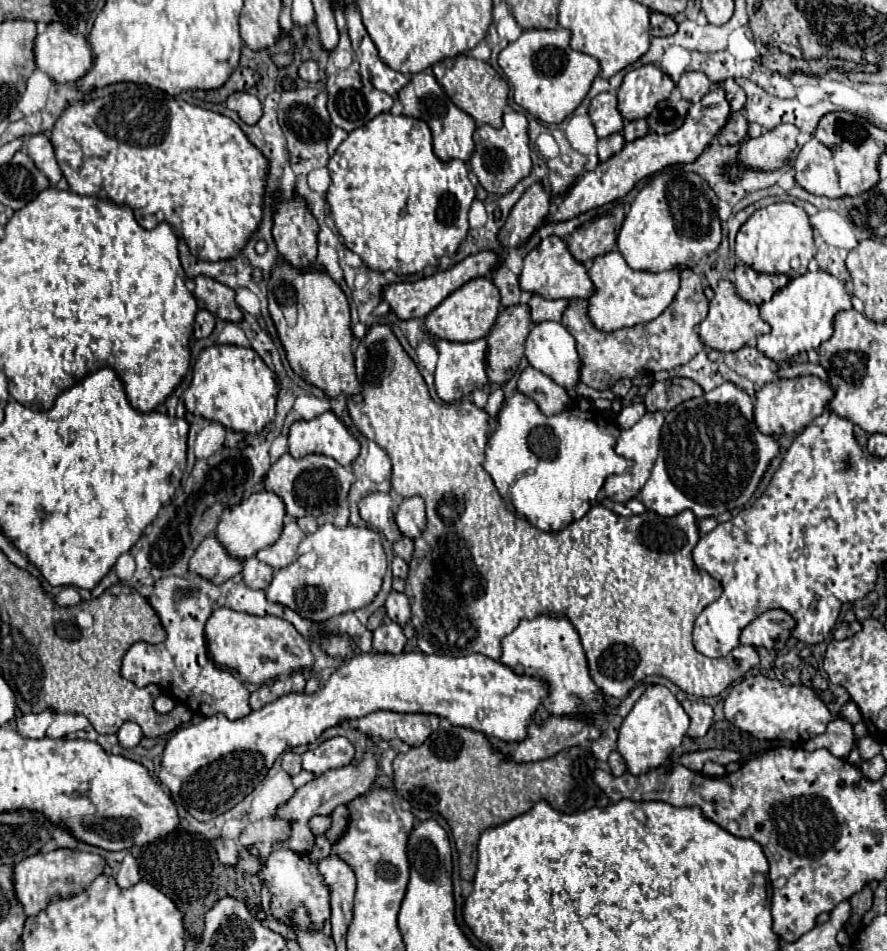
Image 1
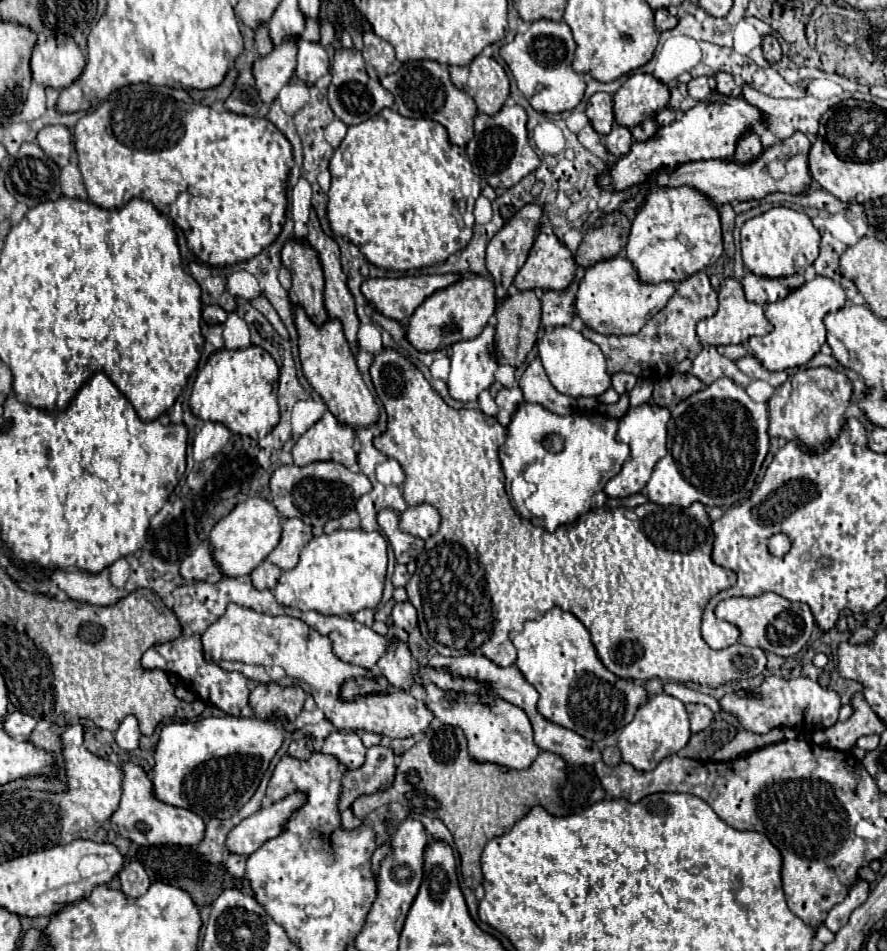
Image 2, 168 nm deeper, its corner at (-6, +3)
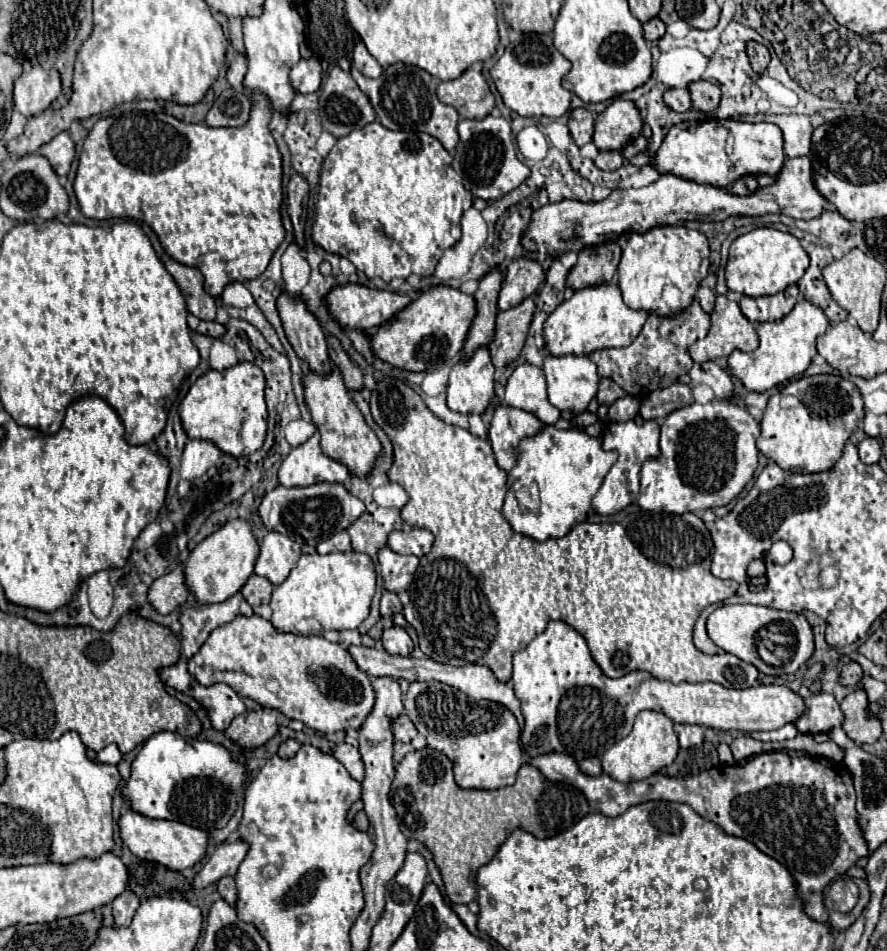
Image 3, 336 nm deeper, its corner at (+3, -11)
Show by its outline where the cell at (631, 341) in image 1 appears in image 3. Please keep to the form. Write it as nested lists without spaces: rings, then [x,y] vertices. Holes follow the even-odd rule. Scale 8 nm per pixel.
[[[694,299],[692,305],[684,309],[680,315],[674,317],[650,315],[640,335],[628,347],[594,351],[588,357],[596,363],[600,377],[610,377],[626,393],[644,399],[644,395],[650,395],[656,389],[676,383],[680,375],[692,369],[694,361],[688,355],[688,349],[698,339],[698,335],[702,335],[702,331],[708,331],[708,327],[710,327],[710,315],[704,313],[700,303]]]

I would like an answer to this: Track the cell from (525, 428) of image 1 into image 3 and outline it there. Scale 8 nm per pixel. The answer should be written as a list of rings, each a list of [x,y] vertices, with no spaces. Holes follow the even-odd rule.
[[[546,427],[534,437],[522,439],[518,447],[516,467],[508,471],[508,491],[536,483],[540,489],[540,509],[520,511],[520,507],[502,507],[502,515],[514,531],[538,541],[564,537],[574,525],[586,521],[592,497],[598,493],[606,473],[616,463],[616,451],[604,451],[598,437],[590,437],[578,429]]]

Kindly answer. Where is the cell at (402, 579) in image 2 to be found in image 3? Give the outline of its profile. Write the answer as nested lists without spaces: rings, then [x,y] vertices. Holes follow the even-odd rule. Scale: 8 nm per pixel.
[[[384,591],[382,593],[382,599],[380,599],[380,615],[386,617],[394,617],[396,613],[402,613],[402,603],[398,599],[396,593],[390,593],[390,591]]]

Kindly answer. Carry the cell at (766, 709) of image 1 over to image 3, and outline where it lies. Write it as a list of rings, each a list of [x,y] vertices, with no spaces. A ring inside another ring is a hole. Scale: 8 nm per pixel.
[[[818,693],[814,697],[808,697],[806,707],[806,715],[796,721],[796,727],[802,733],[828,733],[834,727],[842,727],[844,723],[844,713],[832,693]]]

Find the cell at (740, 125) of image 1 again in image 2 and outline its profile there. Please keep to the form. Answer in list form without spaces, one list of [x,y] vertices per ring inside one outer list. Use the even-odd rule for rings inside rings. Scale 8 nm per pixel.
[[[747,129],[741,139],[737,141],[737,147],[735,147],[735,161],[737,163],[749,163],[753,161],[755,157],[759,157],[763,151],[763,145],[759,141],[759,135],[753,131],[753,129]]]

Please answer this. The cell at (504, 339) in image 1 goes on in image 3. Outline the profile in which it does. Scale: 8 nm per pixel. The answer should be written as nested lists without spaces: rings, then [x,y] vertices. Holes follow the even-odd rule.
[[[528,297],[520,305],[496,315],[496,337],[488,345],[494,367],[504,367],[518,359],[534,319],[534,309],[536,305]]]

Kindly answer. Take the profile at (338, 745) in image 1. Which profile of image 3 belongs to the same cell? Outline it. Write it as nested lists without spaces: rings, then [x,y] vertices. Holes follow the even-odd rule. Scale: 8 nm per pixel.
[[[342,743],[342,745],[336,745],[334,747],[334,753],[332,753],[346,769],[348,773],[356,779],[356,781],[362,781],[364,779],[364,761],[360,757],[360,751],[348,743]]]

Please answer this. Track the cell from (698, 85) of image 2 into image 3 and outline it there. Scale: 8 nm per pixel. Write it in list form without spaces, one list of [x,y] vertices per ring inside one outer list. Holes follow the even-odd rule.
[[[674,87],[674,89],[666,89],[664,95],[662,95],[664,103],[674,109],[674,111],[688,111],[692,109],[692,101],[690,101],[690,91],[688,89],[682,89],[682,87]]]

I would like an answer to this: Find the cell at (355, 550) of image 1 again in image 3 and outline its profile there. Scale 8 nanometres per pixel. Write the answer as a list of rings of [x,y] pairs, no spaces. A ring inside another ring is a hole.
[[[328,553],[328,555],[302,555],[298,565],[290,571],[288,579],[272,591],[272,625],[282,633],[294,635],[322,635],[324,631],[356,629],[370,611],[370,601],[376,591],[376,571],[372,559],[364,553]]]

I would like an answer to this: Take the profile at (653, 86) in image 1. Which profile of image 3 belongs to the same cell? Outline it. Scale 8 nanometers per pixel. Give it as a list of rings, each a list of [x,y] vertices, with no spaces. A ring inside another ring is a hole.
[[[614,99],[596,119],[592,141],[600,151],[622,151],[642,131],[642,115],[632,101]]]

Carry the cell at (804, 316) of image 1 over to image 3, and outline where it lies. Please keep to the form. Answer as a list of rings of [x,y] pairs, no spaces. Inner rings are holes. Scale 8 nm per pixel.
[[[798,301],[796,307],[782,319],[774,323],[758,323],[756,333],[760,339],[760,345],[752,353],[734,351],[728,355],[728,371],[742,381],[746,391],[764,393],[780,383],[786,383],[798,375],[802,375],[808,365],[812,363],[812,357],[816,355],[816,337],[822,335],[828,329],[828,319],[824,311],[808,301]]]

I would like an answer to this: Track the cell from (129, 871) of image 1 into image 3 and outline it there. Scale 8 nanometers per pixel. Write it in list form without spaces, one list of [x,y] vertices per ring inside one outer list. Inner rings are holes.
[[[124,891],[122,895],[118,895],[114,901],[112,901],[112,913],[114,913],[114,923],[118,927],[128,927],[132,923],[132,917],[138,909],[140,901],[138,897],[132,893],[132,891]]]

